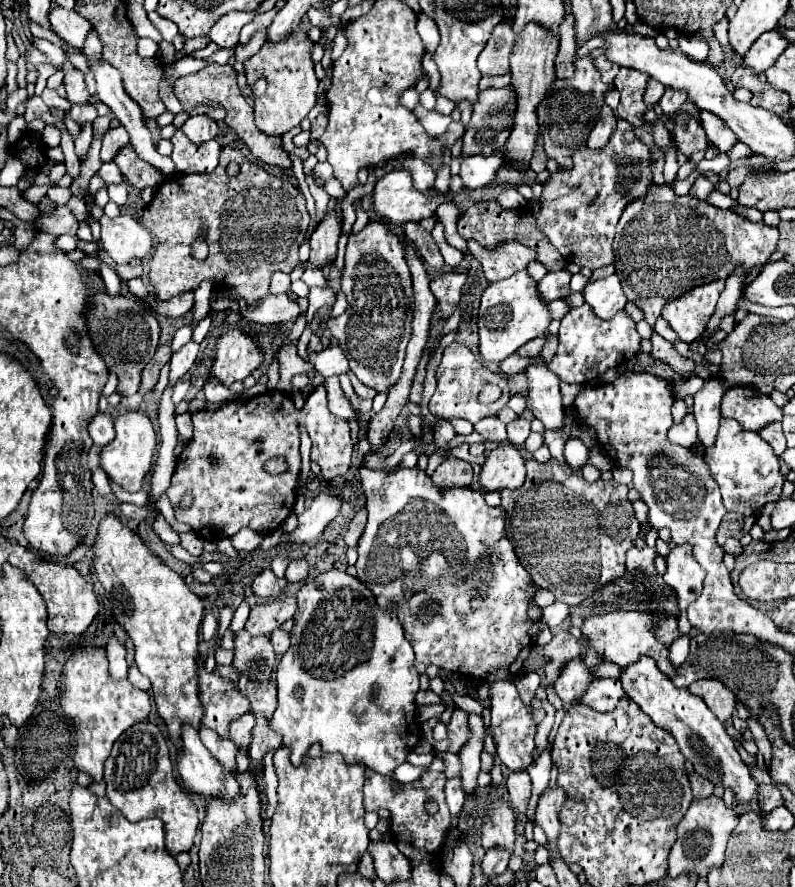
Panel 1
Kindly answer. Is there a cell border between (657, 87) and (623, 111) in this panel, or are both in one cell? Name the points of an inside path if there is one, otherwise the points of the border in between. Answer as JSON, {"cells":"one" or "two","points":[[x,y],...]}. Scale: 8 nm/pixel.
{"cells":"two","points":[[649,108],[644,102],[643,95],[650,77]]}

